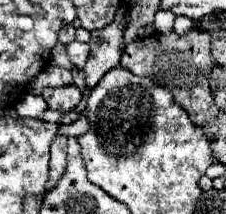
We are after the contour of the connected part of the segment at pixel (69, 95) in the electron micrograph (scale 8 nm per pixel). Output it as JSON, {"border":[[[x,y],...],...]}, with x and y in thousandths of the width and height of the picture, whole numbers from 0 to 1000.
{"border":[[[341,402],[199,411],[181,449],[226,514],[261,514],[261,523],[314,523],[358,477],[358,430]]]}

